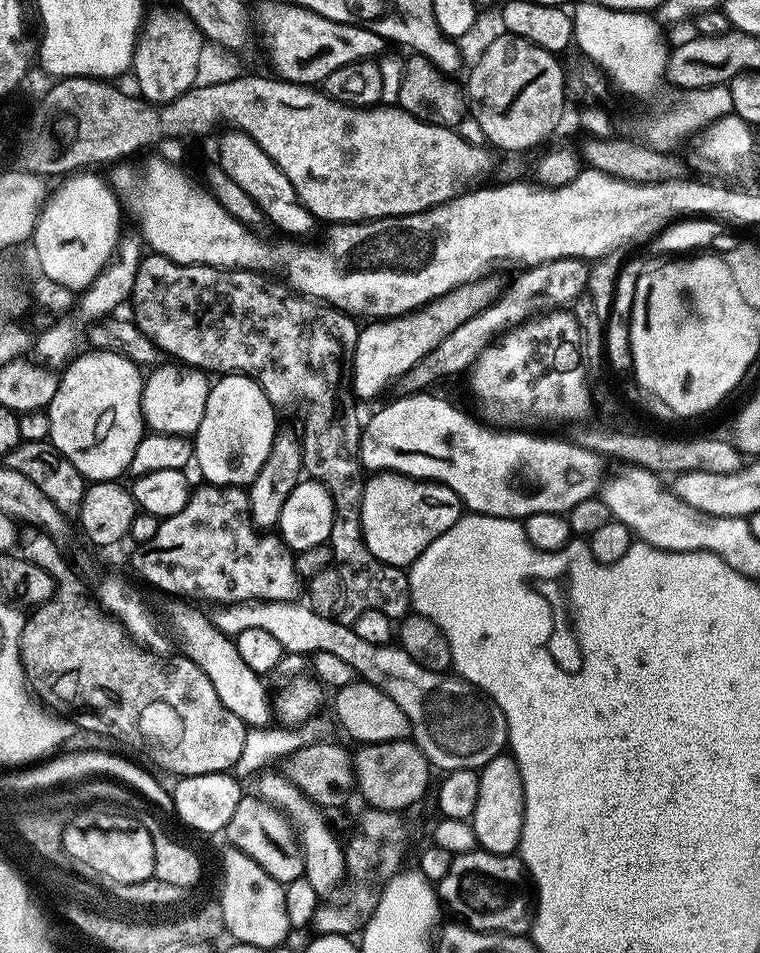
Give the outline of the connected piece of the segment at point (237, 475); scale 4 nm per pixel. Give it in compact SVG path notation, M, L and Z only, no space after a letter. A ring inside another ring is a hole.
M224 374L220 380L211 385L208 389L206 398L206 414L202 414L202 422L194 434L194 464L200 467L200 472L204 475L203 479L210 484L221 486L247 486L262 470L266 458L270 454L270 446L274 442L278 431L276 424L277 405L266 398L266 394L248 376L239 374Z

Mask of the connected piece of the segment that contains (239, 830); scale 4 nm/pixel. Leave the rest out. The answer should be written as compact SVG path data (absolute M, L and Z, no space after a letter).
M245 795L238 802L238 810L234 810L234 818L230 818L226 829L227 843L242 850L242 854L254 858L254 862L258 862L258 866L262 866L266 874L270 874L282 885L304 876L304 854L298 832L294 824L287 819L291 820L276 805L268 803L259 795Z

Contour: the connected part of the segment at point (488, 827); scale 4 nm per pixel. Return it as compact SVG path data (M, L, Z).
M501 754L490 758L490 762L479 769L479 773L478 806L474 806L471 818L477 845L483 851L499 856L513 855L520 846L524 821L524 787L518 762L510 754Z

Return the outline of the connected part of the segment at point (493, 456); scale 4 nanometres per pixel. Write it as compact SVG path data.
M425 390L418 392L414 396L402 396L392 398L385 408L380 408L373 414L363 425L360 433L360 462L364 465L369 473L377 472L397 472L403 476L413 476L416 480L433 480L436 484L444 484L454 494L458 494L461 505L469 513L479 514L481 516L510 516L513 518L523 518L530 514L542 514L543 512L558 512L561 514L568 513L578 502L586 502L586 498L597 495L601 491L604 476L605 457L597 452L591 452L583 448L577 442L568 440L542 440L538 436L530 436L524 430L495 430L485 426L483 423L478 424L471 420L466 413L460 408L455 408L448 400L443 400L440 396L431 396L431 391Z

